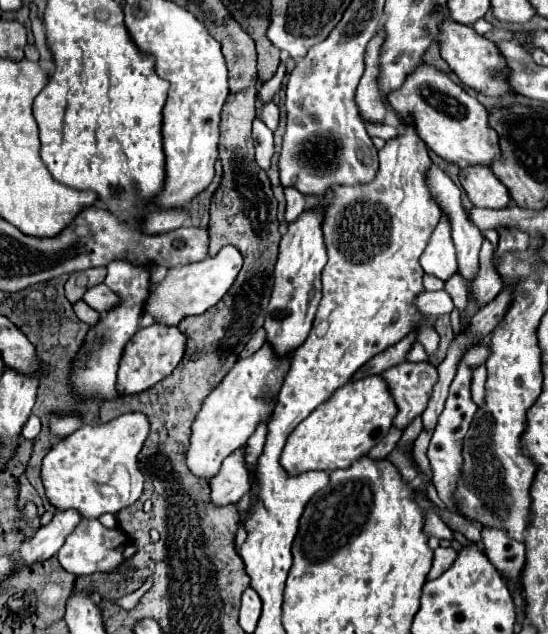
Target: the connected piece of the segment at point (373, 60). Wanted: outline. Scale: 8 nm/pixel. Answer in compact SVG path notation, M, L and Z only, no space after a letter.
M380 31L372 39L372 43L368 45L366 71L364 71L364 75L360 79L360 85L358 85L358 91L356 91L356 105L358 105L360 113L362 113L362 117L368 119L368 121L376 121L376 123L382 123L384 121L384 113L386 113L386 107L382 103L378 85L376 85L378 55L380 55L382 41L384 41L384 31Z

